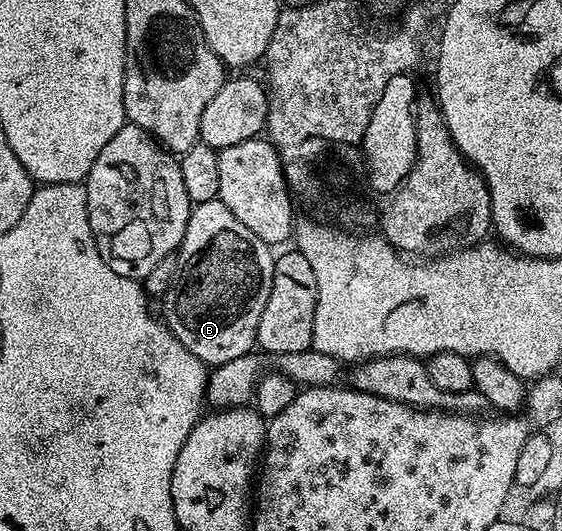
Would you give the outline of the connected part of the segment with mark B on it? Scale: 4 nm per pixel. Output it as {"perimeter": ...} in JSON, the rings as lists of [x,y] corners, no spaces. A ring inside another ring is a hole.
{"perimeter":[[[217,197],[193,206],[190,217],[186,221],[186,233],[182,237],[175,256],[176,276],[172,279],[172,286],[162,297],[162,303],[164,303],[162,319],[168,330],[174,333],[174,337],[178,337],[178,341],[182,341],[182,345],[186,345],[186,349],[190,349],[190,353],[194,353],[194,357],[198,357],[203,363],[207,363],[209,368],[220,367],[226,361],[234,361],[234,357],[249,354],[256,347],[258,321],[262,321],[262,309],[266,309],[266,300],[270,298],[270,285],[276,264],[273,248],[269,244],[263,243],[258,237],[254,237],[254,233],[250,233],[250,229],[246,229],[246,225],[242,225],[242,221],[238,221],[238,217],[234,217],[234,213],[230,213],[230,209],[226,209],[226,205]]]}

